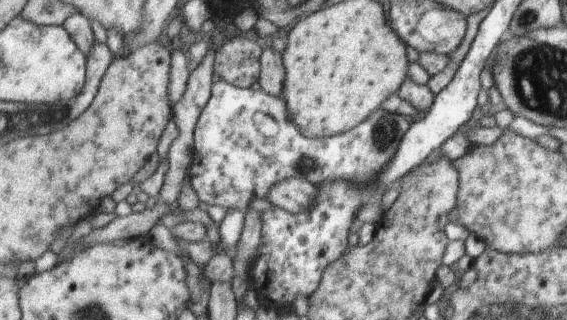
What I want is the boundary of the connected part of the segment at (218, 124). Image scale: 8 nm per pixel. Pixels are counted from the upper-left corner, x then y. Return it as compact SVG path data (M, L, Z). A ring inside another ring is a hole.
M216 78L213 83L212 98L208 101L208 104L204 107L202 114L200 115L197 127L195 128L195 146L196 146L196 158L191 166L189 180L193 190L196 192L200 201L205 202L210 206L225 206L228 209L238 209L246 212L248 206L252 204L254 198L263 198L268 200L268 196L272 187L290 180L293 178L306 178L309 182L313 182L316 186L323 185L327 181L345 181L346 183L357 183L358 185L368 185L371 179L376 179L379 174L393 161L396 156L397 150L401 145L404 135L412 128L413 124L410 124L408 117L384 111L382 109L375 110L363 123L360 123L357 127L351 128L342 134L333 137L307 137L300 130L300 127L292 120L291 113L286 107L284 99L269 95L264 90L249 90L242 87L237 87L235 84L230 84L227 80Z

